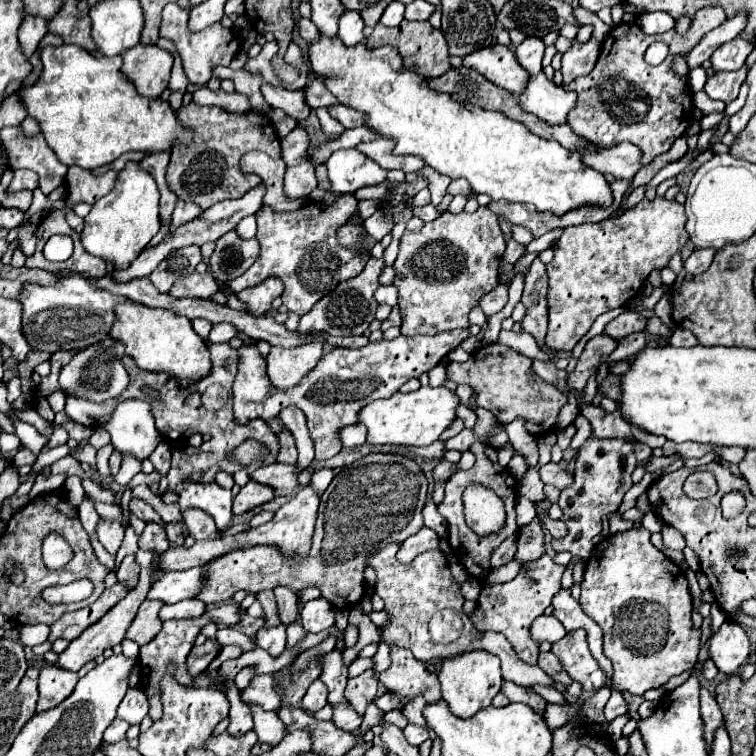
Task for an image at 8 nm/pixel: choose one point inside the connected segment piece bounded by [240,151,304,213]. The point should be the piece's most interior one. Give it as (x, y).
(271, 170)

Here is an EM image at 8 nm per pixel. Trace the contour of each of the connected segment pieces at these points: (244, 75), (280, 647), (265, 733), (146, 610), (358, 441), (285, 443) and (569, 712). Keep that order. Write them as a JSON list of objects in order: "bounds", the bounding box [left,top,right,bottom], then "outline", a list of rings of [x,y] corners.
[{"bounds":[214,67,268,109],"outline":[[[216,67],[214,77],[232,79],[235,91],[245,94],[250,99],[252,107],[256,107],[256,109],[266,109],[268,107],[268,103],[264,101],[262,93],[260,93],[260,85],[262,85],[262,75],[260,73],[252,73],[244,67],[236,71],[230,69],[230,67]]]},{"bounds":[258,625,286,657],"outline":[[[278,625],[278,627],[262,627],[258,631],[258,647],[266,649],[272,657],[278,657],[284,649],[286,649],[286,627]]]},{"bounds":[252,705,286,745],"outline":[[[252,705],[252,715],[254,715],[254,731],[258,733],[258,741],[278,745],[280,739],[286,735],[284,723],[278,719],[274,711],[264,711],[258,705]]]},{"bounds":[126,599,164,645],"outline":[[[146,599],[140,605],[140,609],[138,609],[134,621],[132,621],[132,625],[128,627],[126,639],[136,641],[138,645],[150,643],[152,637],[156,637],[156,633],[162,627],[162,621],[158,617],[158,611],[160,611],[162,605],[164,605],[162,601],[150,601],[150,599]]]},{"bounds":[340,425,366,447],"outline":[[[352,425],[352,427],[344,427],[340,431],[340,439],[344,447],[360,447],[366,443],[366,431],[360,425]]]},{"bounds":[276,431,296,465],"outline":[[[276,431],[276,437],[278,437],[278,455],[276,455],[276,461],[278,463],[286,463],[286,465],[294,465],[296,463],[296,445],[294,445],[294,439],[288,431]]]},{"bounds":[544,705,578,731],"outline":[[[546,705],[544,711],[544,721],[548,723],[548,727],[554,731],[556,727],[562,727],[564,723],[572,721],[578,715],[578,705]]]}]

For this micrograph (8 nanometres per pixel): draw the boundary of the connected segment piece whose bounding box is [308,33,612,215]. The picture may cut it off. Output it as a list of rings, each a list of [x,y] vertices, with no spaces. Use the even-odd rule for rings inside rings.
[[[320,33],[318,41],[308,43],[308,63],[310,69],[324,81],[326,89],[338,99],[338,103],[364,113],[366,127],[382,137],[396,141],[392,147],[394,155],[418,155],[426,161],[426,165],[442,175],[448,175],[450,179],[468,179],[470,187],[476,193],[486,193],[494,201],[506,199],[510,203],[532,203],[538,211],[552,211],[554,215],[564,215],[566,211],[582,207],[586,203],[600,207],[608,207],[612,203],[608,181],[602,173],[584,165],[578,151],[568,151],[554,139],[538,137],[522,123],[512,121],[496,111],[454,103],[450,95],[428,87],[428,81],[424,77],[420,77],[412,69],[406,69],[404,59],[400,59],[396,47],[368,49],[364,43],[346,47],[338,35],[330,39]]]

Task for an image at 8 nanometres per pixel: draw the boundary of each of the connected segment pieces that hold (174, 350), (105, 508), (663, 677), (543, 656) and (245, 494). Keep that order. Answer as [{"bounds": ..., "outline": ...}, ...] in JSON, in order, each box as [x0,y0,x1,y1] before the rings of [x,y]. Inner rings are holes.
[{"bounds":[110,301,210,387],"outline":[[[124,301],[116,305],[116,319],[110,337],[124,343],[126,355],[130,355],[138,363],[138,367],[170,373],[180,381],[182,387],[188,387],[210,371],[210,355],[204,339],[192,329],[190,319],[180,317],[172,311],[152,309],[134,301]]]},{"bounds":[93,500,126,525],"outline":[[[93,500],[94,507],[98,511],[98,515],[108,515],[108,517],[116,517],[116,519],[122,519],[122,523],[126,525],[124,521],[124,515],[122,515],[122,509],[114,503],[102,503],[102,501]]]},{"bounds":[580,527,700,695],"outline":[[[644,527],[610,535],[596,545],[594,553],[586,561],[580,605],[584,613],[592,617],[604,631],[604,655],[614,665],[612,687],[618,691],[644,695],[648,689],[656,689],[670,677],[694,667],[700,651],[700,629],[696,629],[692,623],[692,595],[688,591],[688,581],[684,571],[650,543],[650,531]],[[626,637],[642,641],[646,639],[644,651],[642,647],[630,647]]]},{"bounds":[538,653,572,685],"outline":[[[540,653],[540,657],[538,657],[538,667],[544,669],[546,675],[548,675],[552,681],[556,681],[556,683],[562,683],[562,685],[572,683],[572,679],[568,677],[568,673],[562,669],[560,661],[558,661],[556,655],[552,655],[552,653]]]},{"bounds":[232,481,274,515],"outline":[[[248,481],[240,493],[234,497],[234,507],[232,507],[232,513],[234,515],[242,515],[244,511],[250,511],[266,501],[272,501],[274,499],[274,491],[266,485],[260,485],[256,481]]]}]

